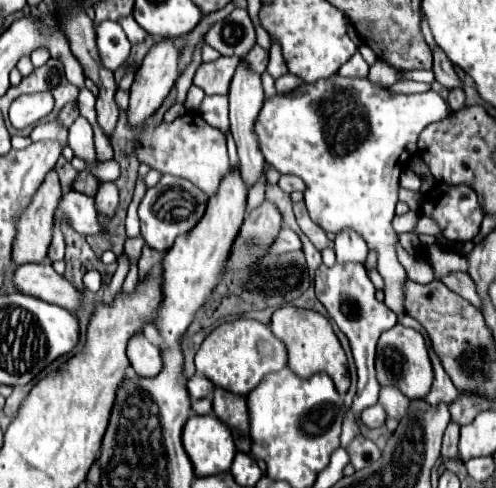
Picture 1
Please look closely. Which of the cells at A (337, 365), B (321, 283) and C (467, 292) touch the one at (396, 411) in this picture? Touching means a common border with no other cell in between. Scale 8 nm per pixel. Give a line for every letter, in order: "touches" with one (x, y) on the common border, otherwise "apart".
A: apart
B: touches (378, 393)
C: apart

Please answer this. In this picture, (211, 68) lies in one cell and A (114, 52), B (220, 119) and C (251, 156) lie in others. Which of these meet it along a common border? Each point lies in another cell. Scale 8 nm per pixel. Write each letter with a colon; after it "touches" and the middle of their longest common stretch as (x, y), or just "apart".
A: apart
B: touches (217, 94)
C: touches (231, 79)

